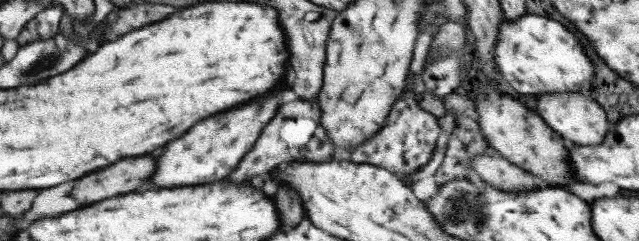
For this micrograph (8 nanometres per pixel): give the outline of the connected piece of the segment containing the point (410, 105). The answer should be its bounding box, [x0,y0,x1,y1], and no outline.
[350,89,441,178]

